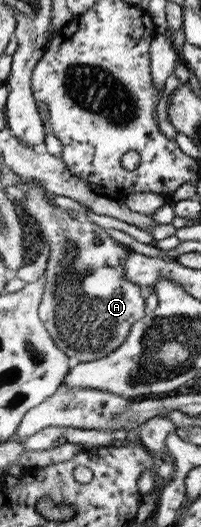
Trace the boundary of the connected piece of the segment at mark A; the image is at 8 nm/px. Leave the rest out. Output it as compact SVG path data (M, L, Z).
M25 179L25 186L17 185L20 187L25 193L25 199L21 200L21 208L25 210L23 214L27 214L27 216L31 216L33 220L35 220L35 224L37 224L37 228L43 236L43 240L47 241L49 245L49 255L47 256L47 262L45 265L43 278L45 278L45 283L43 283L43 291L41 291L41 300L39 302L37 308L37 314L39 316L39 320L43 323L45 330L48 332L49 336L52 338L52 341L55 343L55 346L66 354L68 357L77 358L78 361L87 362L91 360L97 360L99 357L103 357L107 355L107 353L111 353L115 348L119 347L123 339L129 333L129 329L131 324L135 321L143 318L145 314L145 304L143 296L141 296L141 290L139 289L139 285L133 284L131 281L127 281L125 279L125 275L123 275L123 262L125 262L125 258L127 258L127 253L125 253L128 249L124 248L119 243L116 243L111 239L105 229L99 227L98 225L93 224L93 222L87 221L87 218L83 216L73 216L73 214L69 213L69 210L59 209L54 205L51 205L49 202L49 198L51 194L48 194L45 189L43 189L43 185L39 183L39 181L33 181L30 179Z

